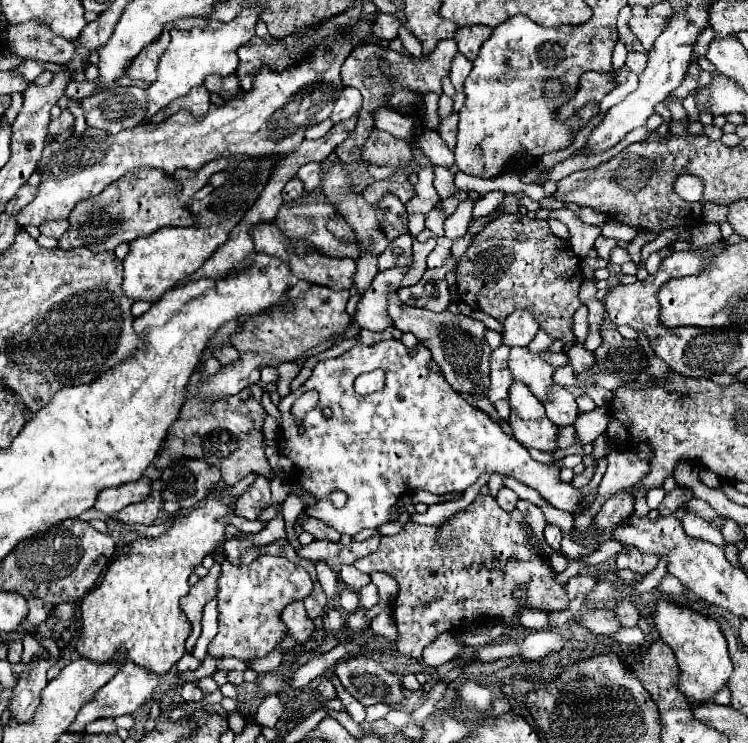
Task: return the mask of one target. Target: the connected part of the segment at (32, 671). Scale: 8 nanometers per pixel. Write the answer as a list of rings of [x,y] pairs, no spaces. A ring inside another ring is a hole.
[[[50,656],[48,660],[38,660],[36,666],[26,666],[24,674],[20,676],[16,688],[14,688],[14,698],[8,706],[10,714],[16,716],[20,722],[26,722],[32,718],[34,710],[40,704],[40,692],[48,684],[46,672],[56,664],[56,658]]]

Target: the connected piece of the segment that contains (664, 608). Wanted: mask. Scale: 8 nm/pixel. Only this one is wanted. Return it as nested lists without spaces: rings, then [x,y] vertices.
[[[658,598],[654,608],[654,628],[676,654],[680,668],[676,686],[678,690],[682,690],[682,694],[688,696],[692,704],[708,702],[720,688],[724,688],[728,676],[732,674],[732,662],[728,658],[726,638],[722,636],[718,624],[712,618],[694,612],[692,608],[678,606],[668,598]]]

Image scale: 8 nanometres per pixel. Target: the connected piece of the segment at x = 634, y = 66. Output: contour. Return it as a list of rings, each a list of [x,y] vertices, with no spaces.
[[[630,52],[626,58],[626,66],[630,68],[630,72],[642,74],[646,70],[646,62],[648,62],[648,54],[642,52]]]

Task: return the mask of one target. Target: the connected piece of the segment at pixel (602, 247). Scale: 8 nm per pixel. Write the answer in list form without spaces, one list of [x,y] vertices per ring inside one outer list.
[[[598,236],[596,242],[594,242],[594,248],[596,248],[596,252],[598,252],[600,258],[606,258],[606,260],[608,260],[608,252],[610,252],[612,248],[616,248],[616,240],[610,240],[610,238],[604,238],[604,236]]]

